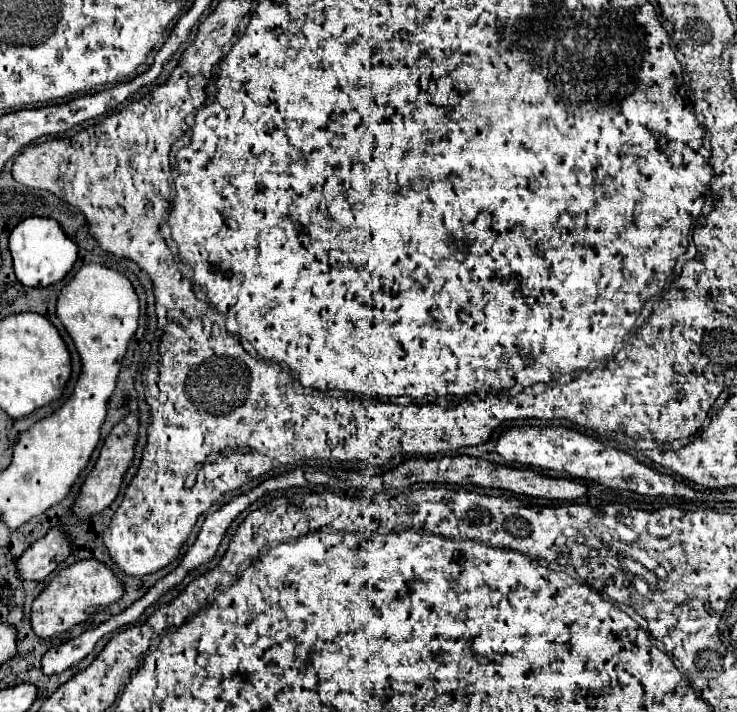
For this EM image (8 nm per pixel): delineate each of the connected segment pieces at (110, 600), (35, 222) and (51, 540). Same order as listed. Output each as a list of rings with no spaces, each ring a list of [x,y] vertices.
[[[78,560],[70,564],[68,568],[60,570],[52,582],[34,598],[32,612],[30,612],[30,624],[36,636],[50,638],[56,636],[88,618],[88,610],[102,610],[110,604],[114,604],[124,594],[124,586],[118,582],[116,576],[112,576],[110,568],[104,566],[98,560]]]
[[[26,218],[22,220],[8,238],[8,248],[14,262],[14,274],[20,284],[30,288],[46,288],[58,280],[62,280],[78,258],[76,244],[62,232],[58,222],[50,218]]]
[[[52,528],[44,538],[28,546],[28,550],[18,558],[16,568],[22,580],[42,582],[64,558],[68,558],[68,554],[70,536],[62,534],[62,528]]]

